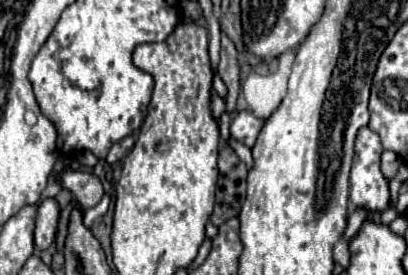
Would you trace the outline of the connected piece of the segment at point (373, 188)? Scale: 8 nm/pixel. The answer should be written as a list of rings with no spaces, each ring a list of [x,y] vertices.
[[[362,126],[356,136],[356,154],[350,172],[350,202],[368,212],[384,212],[392,206],[388,178],[380,170],[382,144],[376,132]]]

